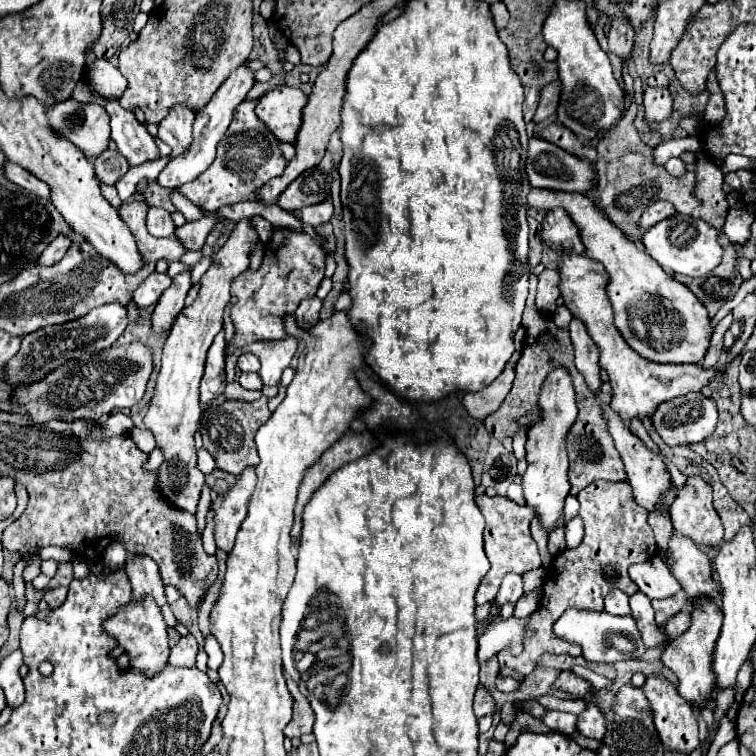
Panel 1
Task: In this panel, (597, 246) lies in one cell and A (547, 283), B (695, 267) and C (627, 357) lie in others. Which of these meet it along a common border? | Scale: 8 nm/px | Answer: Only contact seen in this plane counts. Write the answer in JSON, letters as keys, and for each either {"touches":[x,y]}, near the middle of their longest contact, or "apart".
{"A":"apart","B":{"touches":[655,260]},"C":{"touches":[618,328]}}

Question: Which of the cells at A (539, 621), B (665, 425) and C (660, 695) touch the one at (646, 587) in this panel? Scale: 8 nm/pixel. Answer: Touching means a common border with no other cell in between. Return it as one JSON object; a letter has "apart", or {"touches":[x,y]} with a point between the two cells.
{"A":{"touches":[633,565]},"B":"apart","C":"apart"}

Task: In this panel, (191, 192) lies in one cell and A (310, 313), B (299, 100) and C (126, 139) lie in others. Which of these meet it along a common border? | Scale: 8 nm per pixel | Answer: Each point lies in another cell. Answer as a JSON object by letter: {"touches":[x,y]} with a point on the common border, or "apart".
{"A":"apart","B":{"touches":[264,122]},"C":"apart"}

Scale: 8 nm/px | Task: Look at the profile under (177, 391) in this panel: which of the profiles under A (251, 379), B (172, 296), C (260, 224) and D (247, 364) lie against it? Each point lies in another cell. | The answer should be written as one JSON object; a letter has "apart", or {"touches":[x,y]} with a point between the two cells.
{"A":"apart","B":{"touches":[174,319]},"C":{"touches":[254,229]},"D":"apart"}

